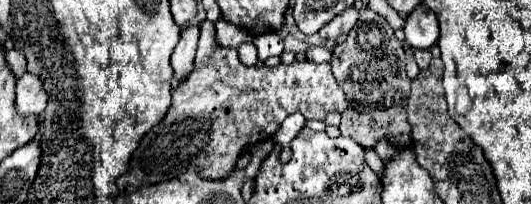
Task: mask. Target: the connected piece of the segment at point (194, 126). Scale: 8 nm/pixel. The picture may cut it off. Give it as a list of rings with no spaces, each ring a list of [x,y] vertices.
[[[205,19],[199,23],[199,31],[201,35],[199,35],[199,47],[195,55],[195,69],[191,71],[187,79],[179,83],[179,87],[171,91],[173,103],[167,115],[141,139],[139,147],[135,149],[131,157],[131,167],[135,167],[135,171],[141,173],[143,185],[177,177],[191,167],[199,167],[205,179],[227,177],[235,169],[239,155],[251,145],[271,139],[287,115],[299,111],[305,115],[305,119],[325,121],[329,113],[333,111],[343,113],[347,109],[345,91],[337,85],[329,63],[313,63],[313,61],[297,63],[295,61],[291,65],[277,65],[277,67],[261,67],[261,69],[247,67],[239,61],[237,49],[221,47],[217,43],[215,23]]]

